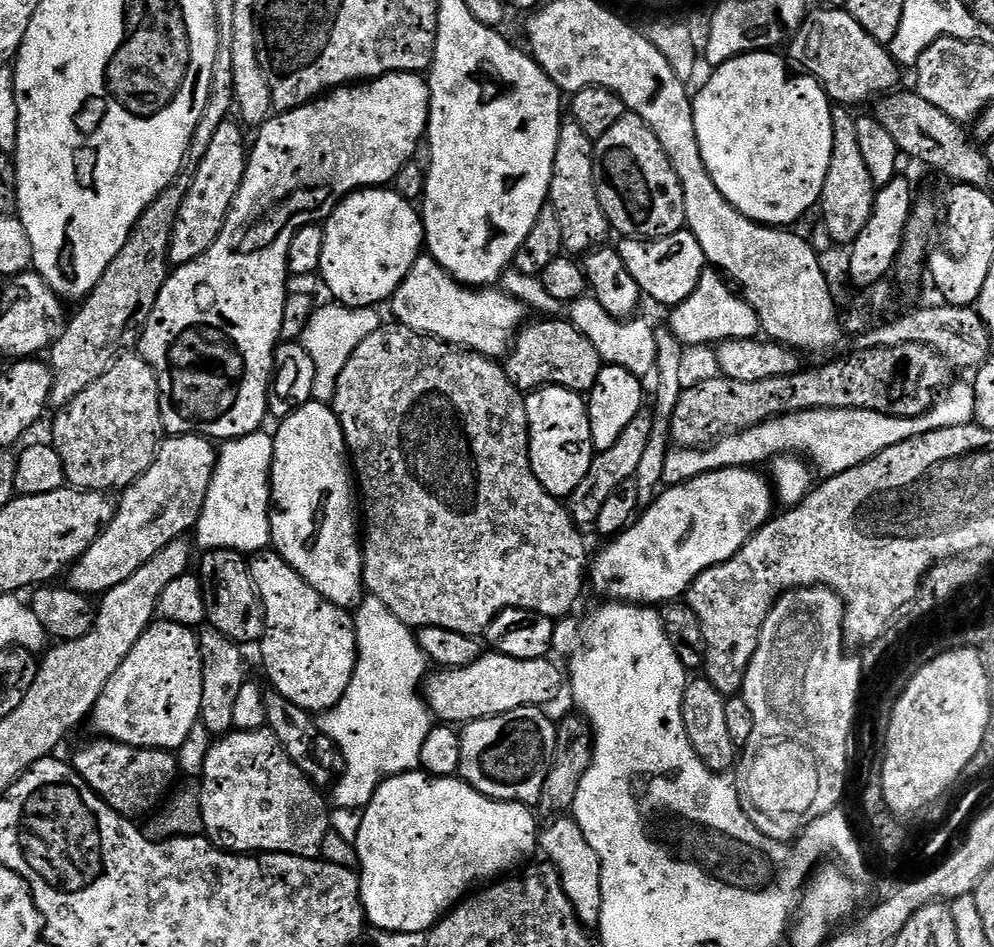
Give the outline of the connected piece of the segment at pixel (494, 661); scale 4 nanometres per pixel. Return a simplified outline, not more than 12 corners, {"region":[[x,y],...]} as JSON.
{"region":[[485,651],[427,677],[448,726],[538,708],[560,692],[551,659]]}

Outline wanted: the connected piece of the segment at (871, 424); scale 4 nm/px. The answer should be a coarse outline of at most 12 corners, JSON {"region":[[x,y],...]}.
{"region":[[955,384],[912,420],[815,408],[707,448],[676,448],[664,484],[789,454],[825,477],[906,438],[973,423],[972,385]]}

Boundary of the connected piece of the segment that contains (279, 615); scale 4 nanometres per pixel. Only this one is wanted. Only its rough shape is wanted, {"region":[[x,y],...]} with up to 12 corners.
{"region":[[275,550],[248,569],[264,672],[323,714],[356,669],[356,626]]}

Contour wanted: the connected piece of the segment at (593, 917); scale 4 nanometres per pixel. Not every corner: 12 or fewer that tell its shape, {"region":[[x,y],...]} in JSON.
{"region":[[575,818],[538,844],[585,928],[602,914],[602,862]]}

